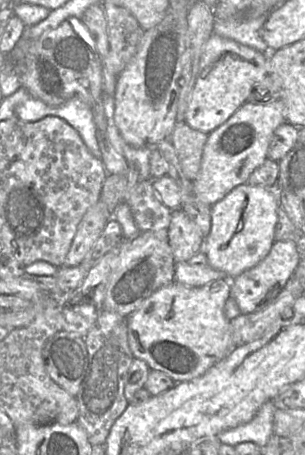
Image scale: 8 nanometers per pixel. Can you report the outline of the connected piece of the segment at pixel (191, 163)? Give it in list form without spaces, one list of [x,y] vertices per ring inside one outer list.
[[[184,120],[178,121],[170,140],[178,154],[184,175],[195,180],[201,167],[201,158],[208,134],[191,128]]]

